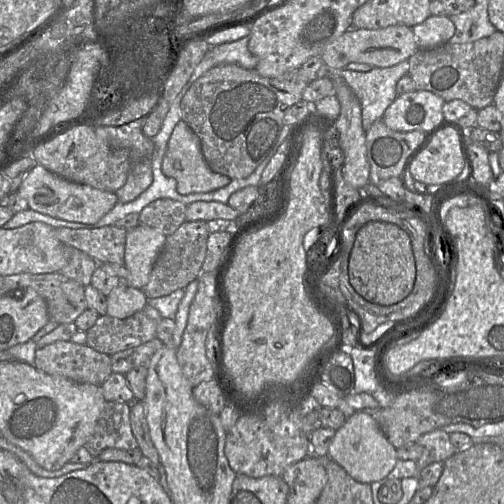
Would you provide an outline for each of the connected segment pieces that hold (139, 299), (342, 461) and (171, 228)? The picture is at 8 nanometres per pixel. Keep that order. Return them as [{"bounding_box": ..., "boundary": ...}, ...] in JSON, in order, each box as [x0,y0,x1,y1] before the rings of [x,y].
[{"bounding_box":[107,282,147,319],"boundary":[[[121,282],[107,296],[107,315],[119,319],[128,318],[143,309],[147,299],[142,289]]]},{"bounding_box":[328,413,398,484],"boundary":[[[356,413],[336,430],[328,448],[328,457],[356,481],[371,484],[385,478],[393,470],[398,460],[396,450],[371,415]]]},{"bounding_box":[139,198,186,236],"boundary":[[[169,198],[157,199],[139,213],[139,223],[169,236],[186,221],[186,207],[185,204]]]}]

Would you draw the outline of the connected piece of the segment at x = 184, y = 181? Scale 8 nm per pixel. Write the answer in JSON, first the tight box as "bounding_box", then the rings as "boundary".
{"bounding_box":[162,121,231,195],"boundary":[[[183,121],[175,126],[162,160],[165,176],[177,181],[177,191],[181,195],[207,193],[227,186],[231,179],[214,172],[207,164],[201,149],[201,141],[193,130]]]}

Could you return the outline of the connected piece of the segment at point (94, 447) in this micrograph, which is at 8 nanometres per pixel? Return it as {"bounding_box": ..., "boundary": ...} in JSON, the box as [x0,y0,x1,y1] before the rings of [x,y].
{"bounding_box":[84,401,138,458],"boundary":[[[106,401],[94,432],[84,445],[94,458],[98,458],[105,449],[138,449],[137,440],[131,429],[130,411],[130,403]]]}

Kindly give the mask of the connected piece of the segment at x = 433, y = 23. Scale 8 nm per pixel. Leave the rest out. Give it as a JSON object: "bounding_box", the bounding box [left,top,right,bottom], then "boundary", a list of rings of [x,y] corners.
{"bounding_box":[412,15,455,48],"boundary":[[[430,15],[424,22],[412,27],[418,48],[433,48],[449,42],[455,33],[450,17]]]}

